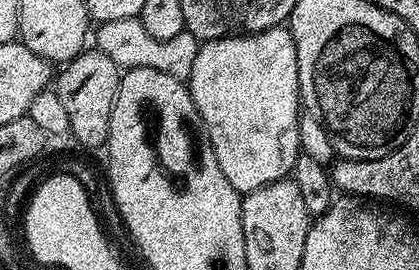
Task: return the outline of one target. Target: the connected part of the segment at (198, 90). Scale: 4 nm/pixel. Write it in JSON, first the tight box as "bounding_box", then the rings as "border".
{"bounding_box":[189,26,299,194],"border":[[[287,26],[270,28],[264,32],[236,34],[220,40],[200,43],[195,50],[193,70],[189,77],[191,97],[197,106],[207,137],[211,139],[221,174],[229,178],[229,186],[240,194],[257,190],[266,184],[284,179],[294,169],[299,151],[299,75],[297,74],[297,46]]]}

